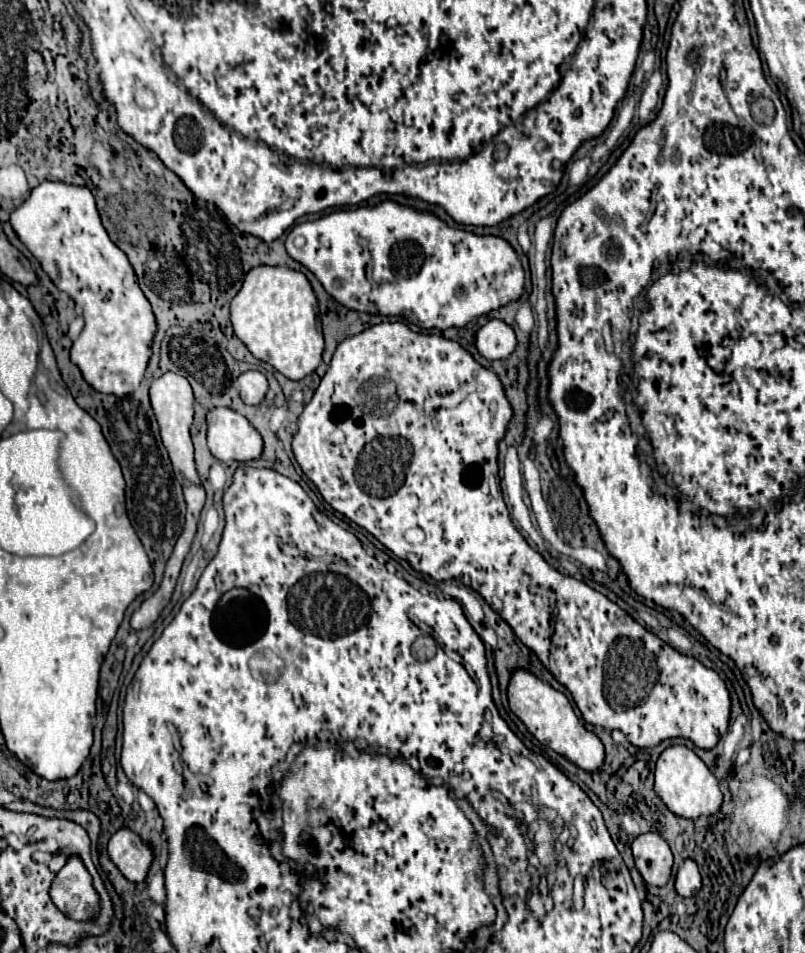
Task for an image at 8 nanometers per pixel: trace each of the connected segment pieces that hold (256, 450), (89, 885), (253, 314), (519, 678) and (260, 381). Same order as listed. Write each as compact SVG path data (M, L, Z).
M225 408L209 412L207 442L211 454L221 460L249 462L259 460L263 454L263 438L255 426L241 414Z
M71 854L65 862L65 866L57 872L57 876L53 878L53 884L51 884L51 900L53 904L71 920L85 920L85 922L91 922L99 916L101 912L101 898L93 886L93 878L89 874L89 870L85 868L83 860L77 856L77 854Z
M265 264L253 266L231 302L231 322L235 334L255 358L271 364L291 380L309 376L321 364L323 332L319 328L319 304L303 272Z
M515 668L511 672L509 678L509 686L507 686L507 700L509 700L509 708L511 712L527 726L527 730L547 748L559 752L561 756L565 756L567 760L571 760L573 764L577 764L579 768L587 770L587 772L595 772L599 770L599 766L603 764L603 744L601 740L589 732L583 722L575 716L571 702L567 700L565 694L557 692L555 688L551 688L547 682L539 680L535 674L531 674L527 668Z
M243 372L239 376L239 392L241 400L249 406L261 404L269 390L269 382L261 372Z

